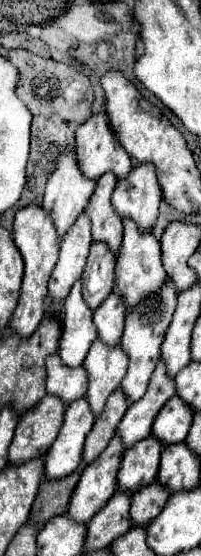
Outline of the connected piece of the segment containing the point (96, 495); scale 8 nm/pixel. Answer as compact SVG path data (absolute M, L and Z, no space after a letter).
M113 436L99 458L85 466L67 506L67 518L73 522L87 524L115 494L115 474L123 458L123 446L119 442L119 436Z

